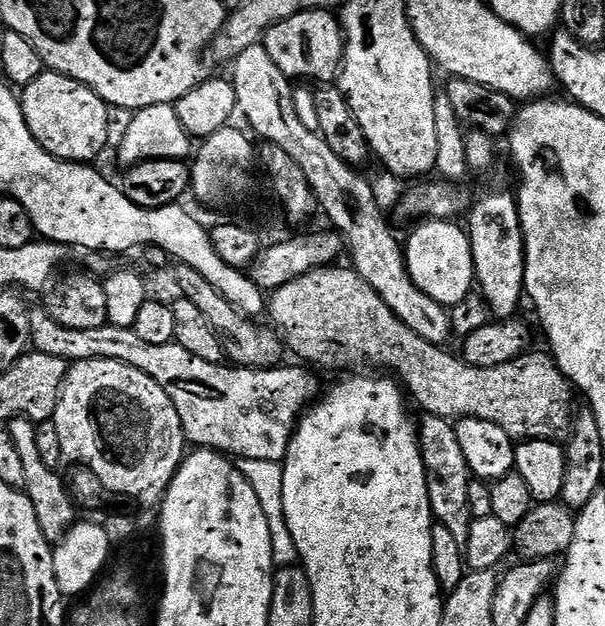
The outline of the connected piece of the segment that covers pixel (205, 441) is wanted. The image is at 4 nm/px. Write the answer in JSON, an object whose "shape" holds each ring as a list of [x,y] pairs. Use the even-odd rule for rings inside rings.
{"shape":[[[37,307],[29,314],[32,348],[38,353],[55,355],[76,363],[91,359],[115,359],[151,375],[175,403],[179,411],[186,442],[203,449],[215,449],[233,459],[267,459],[284,462],[289,440],[303,414],[322,396],[318,374],[309,367],[285,369],[248,369],[228,364],[207,363],[183,351],[176,343],[147,343],[133,329],[106,324],[91,331],[75,331],[63,327],[53,314]]]}

